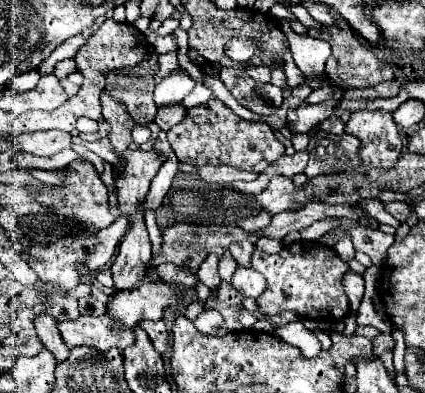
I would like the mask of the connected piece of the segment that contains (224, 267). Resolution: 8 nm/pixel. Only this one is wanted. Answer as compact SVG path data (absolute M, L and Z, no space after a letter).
M227 249L223 258L221 258L221 262L219 262L219 276L221 276L221 280L225 280L225 278L231 280L231 276L233 276L235 270L237 270L237 262L233 260L233 257Z

